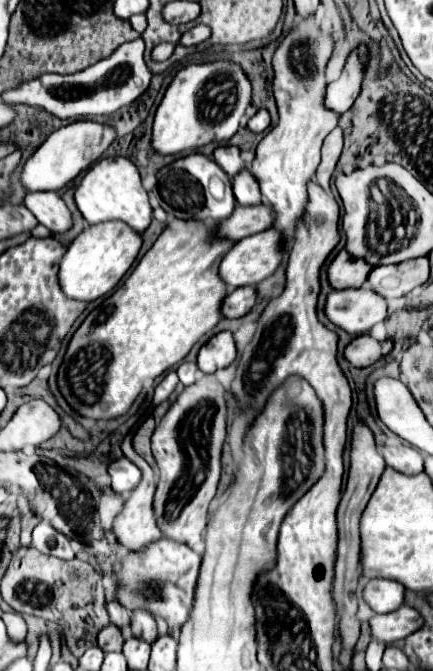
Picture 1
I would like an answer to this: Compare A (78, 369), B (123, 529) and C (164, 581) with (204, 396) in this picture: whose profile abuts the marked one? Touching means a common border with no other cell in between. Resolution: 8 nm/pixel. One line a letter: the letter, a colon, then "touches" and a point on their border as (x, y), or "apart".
A: apart
B: touches (153, 505)
C: touches (179, 542)

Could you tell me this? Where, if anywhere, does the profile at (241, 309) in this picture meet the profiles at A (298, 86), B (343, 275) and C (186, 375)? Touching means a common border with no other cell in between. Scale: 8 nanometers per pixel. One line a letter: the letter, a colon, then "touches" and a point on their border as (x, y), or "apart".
A: touches (256, 293)
B: apart
C: apart

